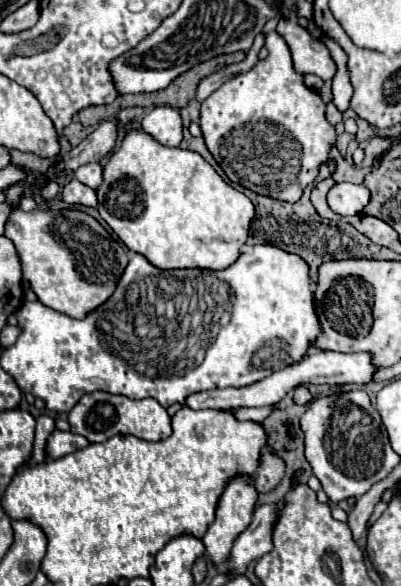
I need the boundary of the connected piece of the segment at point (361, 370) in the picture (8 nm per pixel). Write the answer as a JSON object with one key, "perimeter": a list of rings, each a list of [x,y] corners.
{"perimeter":[[[320,351],[320,353],[312,353],[308,357],[304,357],[302,361],[288,365],[280,371],[274,371],[272,375],[268,375],[266,379],[248,385],[248,387],[240,387],[240,389],[210,389],[210,391],[200,391],[200,393],[192,393],[184,399],[184,407],[190,409],[238,409],[238,407],[262,407],[262,405],[276,405],[278,401],[284,399],[284,395],[292,389],[296,389],[298,385],[308,385],[308,383],[356,383],[356,385],[364,385],[368,381],[372,381],[372,371],[374,365],[370,363],[370,355],[368,353],[356,353],[356,355],[340,355],[334,351]]]}

